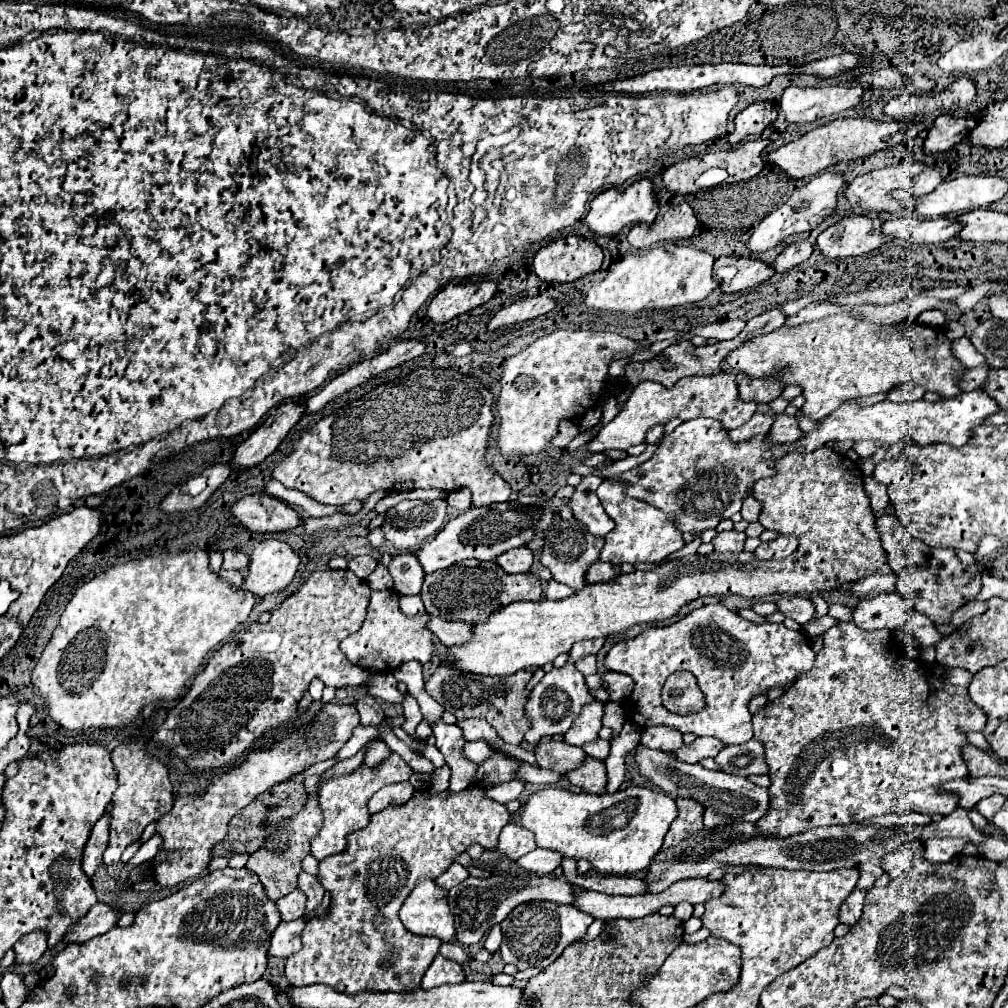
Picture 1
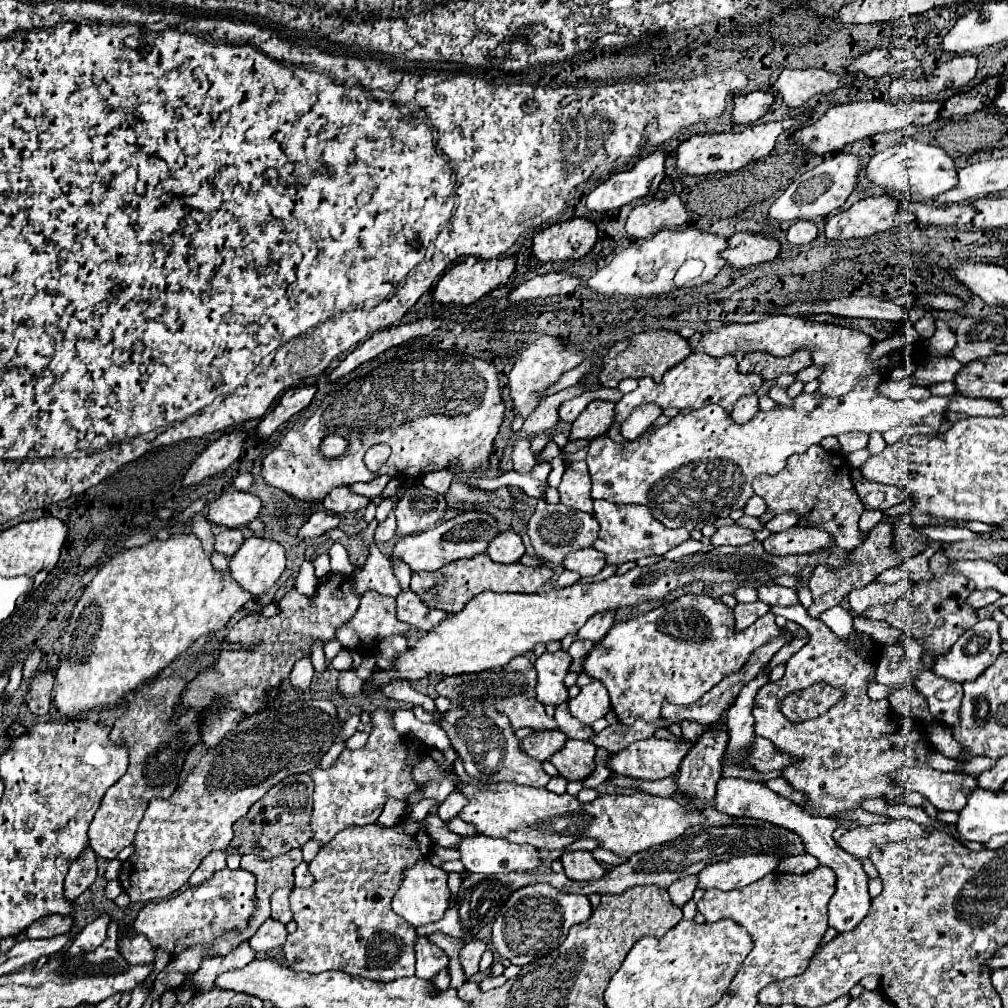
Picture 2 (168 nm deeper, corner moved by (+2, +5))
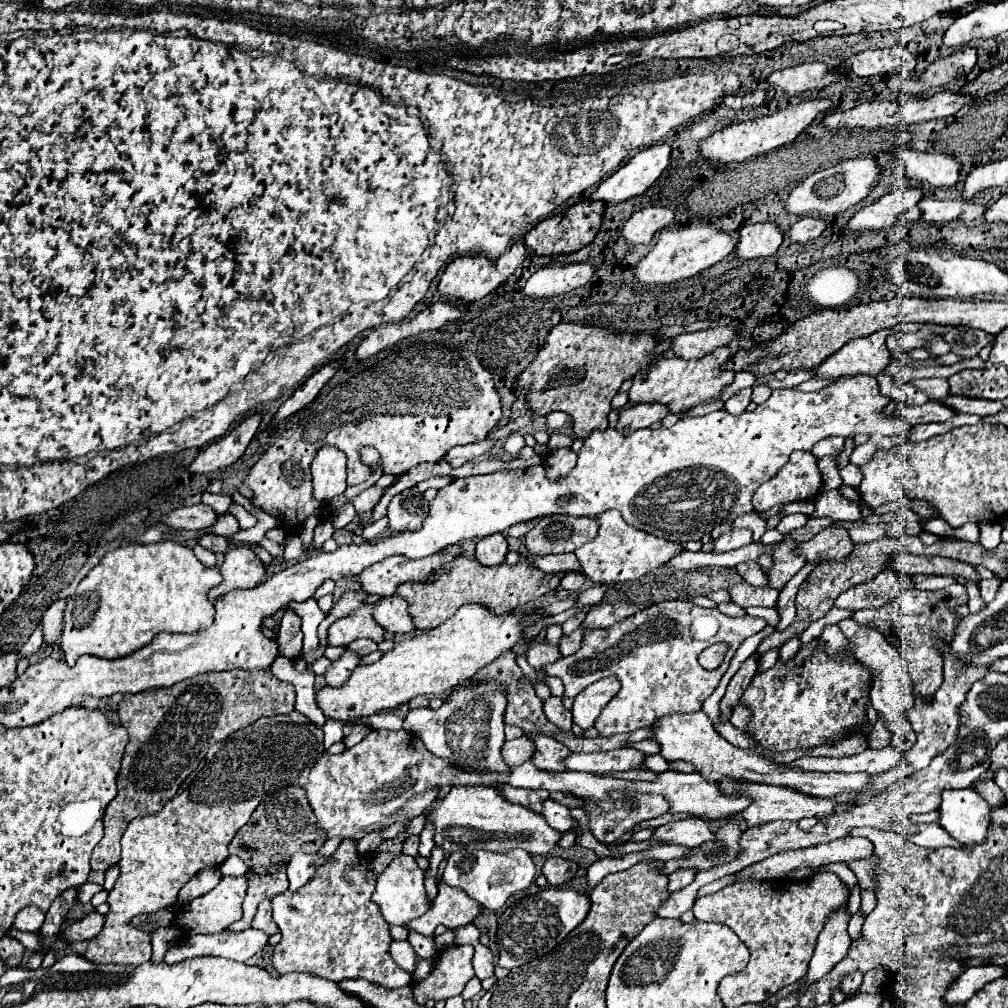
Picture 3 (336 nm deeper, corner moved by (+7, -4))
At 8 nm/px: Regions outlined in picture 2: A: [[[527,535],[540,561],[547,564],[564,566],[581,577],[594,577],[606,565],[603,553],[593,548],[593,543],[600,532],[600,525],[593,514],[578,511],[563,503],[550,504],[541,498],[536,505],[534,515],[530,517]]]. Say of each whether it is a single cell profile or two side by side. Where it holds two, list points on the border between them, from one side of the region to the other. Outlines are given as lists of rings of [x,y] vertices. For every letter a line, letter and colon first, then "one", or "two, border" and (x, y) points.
A: two, border (592, 546), (573, 550), (561, 561), (562, 565)

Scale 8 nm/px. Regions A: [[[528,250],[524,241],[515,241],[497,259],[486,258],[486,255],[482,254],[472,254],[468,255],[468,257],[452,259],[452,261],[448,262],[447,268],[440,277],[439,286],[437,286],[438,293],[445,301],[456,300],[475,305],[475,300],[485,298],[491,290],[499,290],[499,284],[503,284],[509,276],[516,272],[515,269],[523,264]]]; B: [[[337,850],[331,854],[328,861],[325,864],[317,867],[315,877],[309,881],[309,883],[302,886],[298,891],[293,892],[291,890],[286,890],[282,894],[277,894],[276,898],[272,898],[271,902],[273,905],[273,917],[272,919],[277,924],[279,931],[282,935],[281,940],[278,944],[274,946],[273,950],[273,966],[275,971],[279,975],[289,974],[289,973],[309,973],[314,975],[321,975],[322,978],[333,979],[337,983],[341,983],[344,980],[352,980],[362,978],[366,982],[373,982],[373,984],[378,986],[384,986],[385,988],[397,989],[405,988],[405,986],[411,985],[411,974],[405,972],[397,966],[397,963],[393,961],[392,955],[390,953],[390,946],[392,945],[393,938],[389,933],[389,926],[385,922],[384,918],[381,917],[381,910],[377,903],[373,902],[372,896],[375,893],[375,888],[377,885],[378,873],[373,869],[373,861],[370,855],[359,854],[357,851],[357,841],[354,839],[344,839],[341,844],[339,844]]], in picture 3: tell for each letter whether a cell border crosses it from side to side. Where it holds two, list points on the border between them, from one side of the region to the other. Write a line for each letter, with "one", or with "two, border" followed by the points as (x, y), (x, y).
A: one
B: one

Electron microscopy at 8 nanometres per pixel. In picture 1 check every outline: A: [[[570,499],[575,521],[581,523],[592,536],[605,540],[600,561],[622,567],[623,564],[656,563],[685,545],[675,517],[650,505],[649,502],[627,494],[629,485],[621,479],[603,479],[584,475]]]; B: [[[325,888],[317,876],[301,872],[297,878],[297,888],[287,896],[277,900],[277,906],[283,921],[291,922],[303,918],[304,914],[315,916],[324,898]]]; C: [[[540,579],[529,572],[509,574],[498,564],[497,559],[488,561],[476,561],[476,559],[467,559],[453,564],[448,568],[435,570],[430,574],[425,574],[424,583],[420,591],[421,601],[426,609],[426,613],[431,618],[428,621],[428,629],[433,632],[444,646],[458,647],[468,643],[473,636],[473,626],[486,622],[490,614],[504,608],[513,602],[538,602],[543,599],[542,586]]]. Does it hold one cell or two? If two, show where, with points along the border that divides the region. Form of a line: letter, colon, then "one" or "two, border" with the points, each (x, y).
A: two, border (603, 479), (596, 488), (595, 493), (605, 513), (614, 522), (614, 525), (602, 538)
B: two, border (297, 888), (303, 892), (306, 898), (304, 905), (305, 913)
C: two, border (431, 617), (437, 616), (464, 621), (472, 627)

